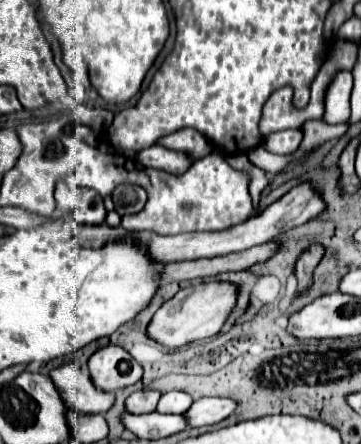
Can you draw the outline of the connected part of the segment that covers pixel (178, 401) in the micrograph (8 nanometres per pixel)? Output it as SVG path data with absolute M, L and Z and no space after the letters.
M169 391L169 393L161 395L159 405L157 405L157 411L159 413L175 413L175 415L181 415L181 413L185 413L191 407L191 403L193 403L193 399L187 393Z

